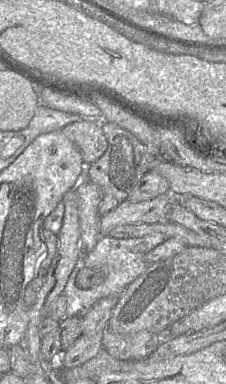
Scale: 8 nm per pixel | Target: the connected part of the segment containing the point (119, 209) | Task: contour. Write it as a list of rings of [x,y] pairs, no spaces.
[[[170,190],[153,199],[133,203],[124,200],[117,207],[99,218],[100,235],[119,225],[138,225],[164,223],[167,221],[168,206],[175,202],[182,202],[185,196],[176,196]]]

